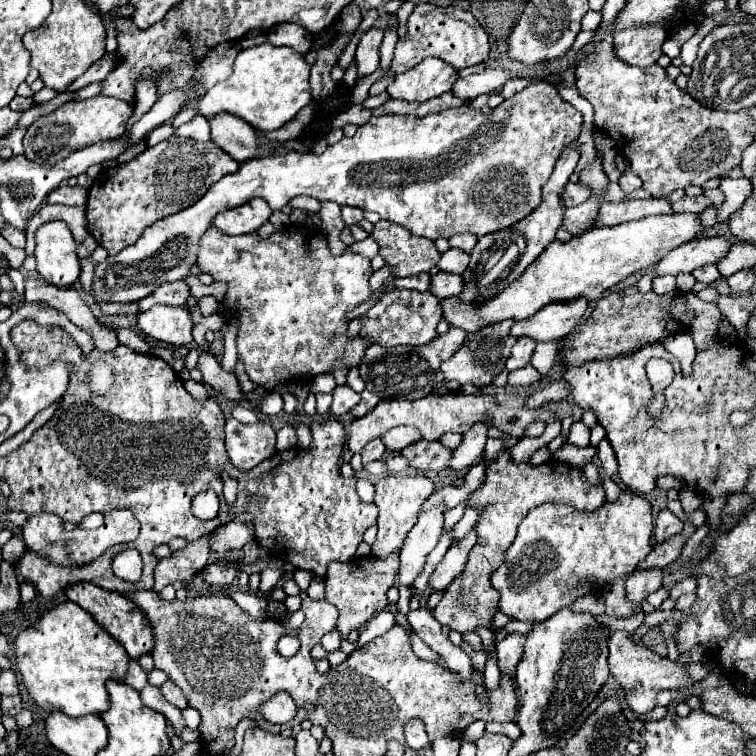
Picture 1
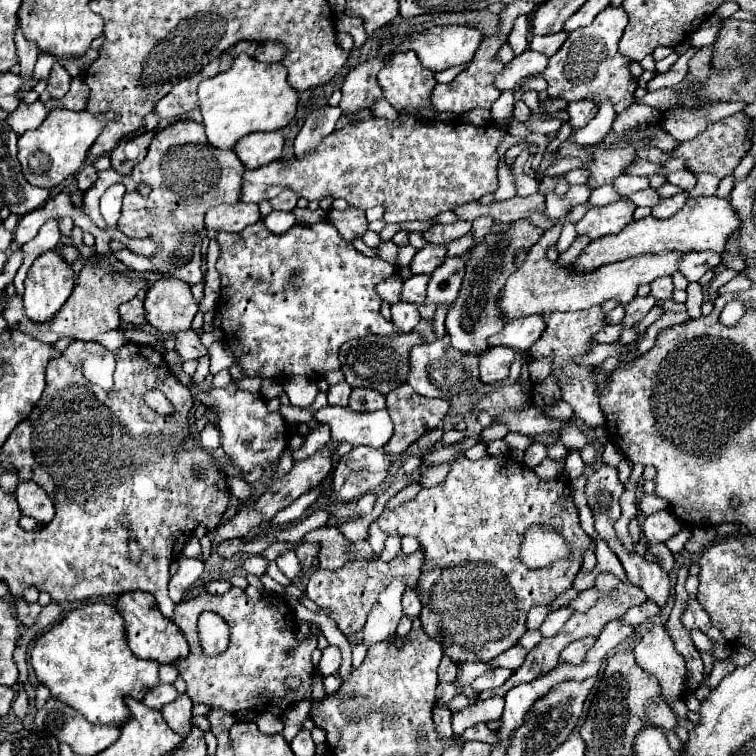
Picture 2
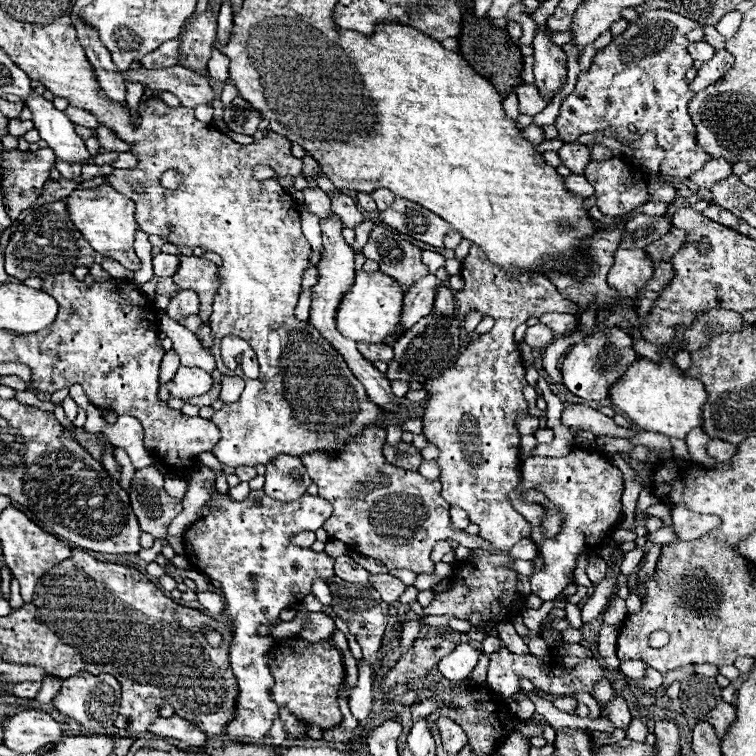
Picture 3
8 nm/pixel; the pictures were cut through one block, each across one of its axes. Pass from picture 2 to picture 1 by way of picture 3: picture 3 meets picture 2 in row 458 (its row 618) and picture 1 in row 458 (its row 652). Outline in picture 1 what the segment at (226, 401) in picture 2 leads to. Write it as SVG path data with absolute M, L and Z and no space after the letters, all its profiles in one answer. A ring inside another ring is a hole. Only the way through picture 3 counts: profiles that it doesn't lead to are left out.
M228 418L226 448L230 464L240 472L248 472L276 452L276 432L266 422L242 424L234 418Z

